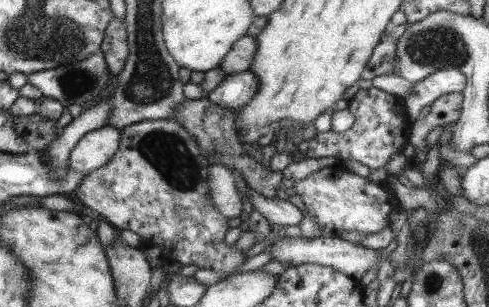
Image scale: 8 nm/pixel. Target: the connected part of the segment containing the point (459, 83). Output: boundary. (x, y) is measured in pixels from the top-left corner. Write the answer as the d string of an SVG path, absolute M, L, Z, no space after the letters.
M450 68L435 70L419 82L413 83L412 91L403 98L405 117L409 124L420 118L419 110L431 104L439 96L457 92L461 94L466 88L466 76L462 71Z

